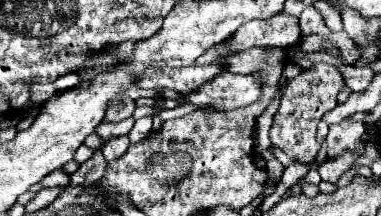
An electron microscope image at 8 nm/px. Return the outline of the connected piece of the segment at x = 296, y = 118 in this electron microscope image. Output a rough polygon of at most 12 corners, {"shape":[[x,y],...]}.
{"shape":[[314,64],[284,84],[270,140],[314,162],[316,126],[344,78]]}

